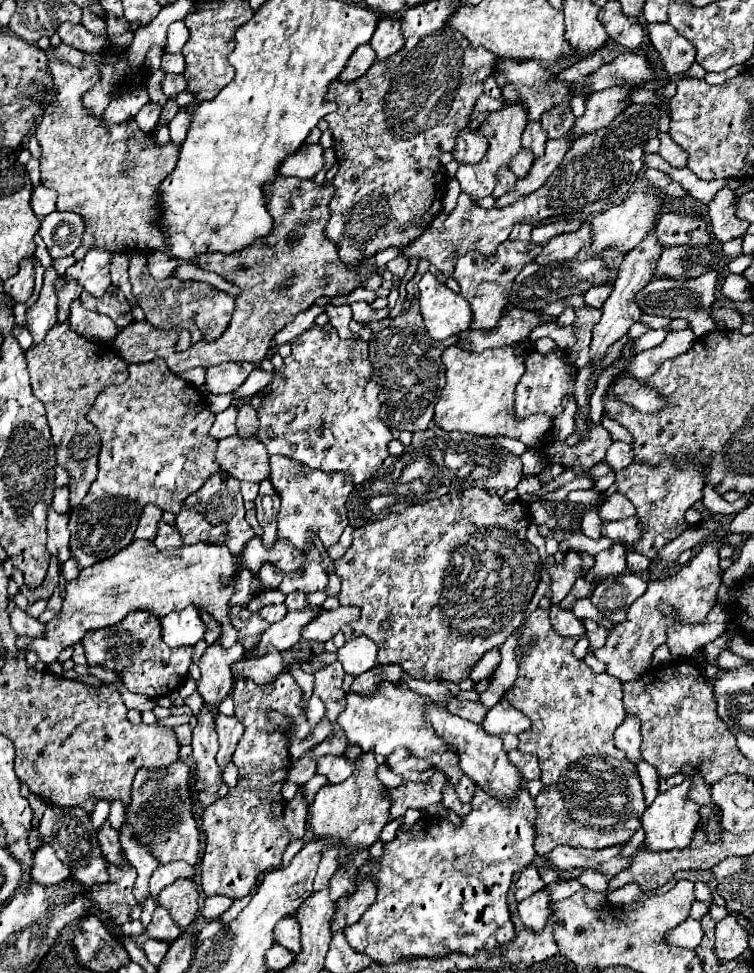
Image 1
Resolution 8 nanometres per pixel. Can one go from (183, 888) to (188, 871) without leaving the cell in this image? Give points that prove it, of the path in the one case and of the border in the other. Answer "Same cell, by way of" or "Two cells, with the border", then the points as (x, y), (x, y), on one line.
Two cells, with the border (156, 900), (158, 893), (162, 891), (163, 888), (166, 888), (168, 885), (172, 885), (174, 881), (177, 881), (178, 879), (194, 880)

